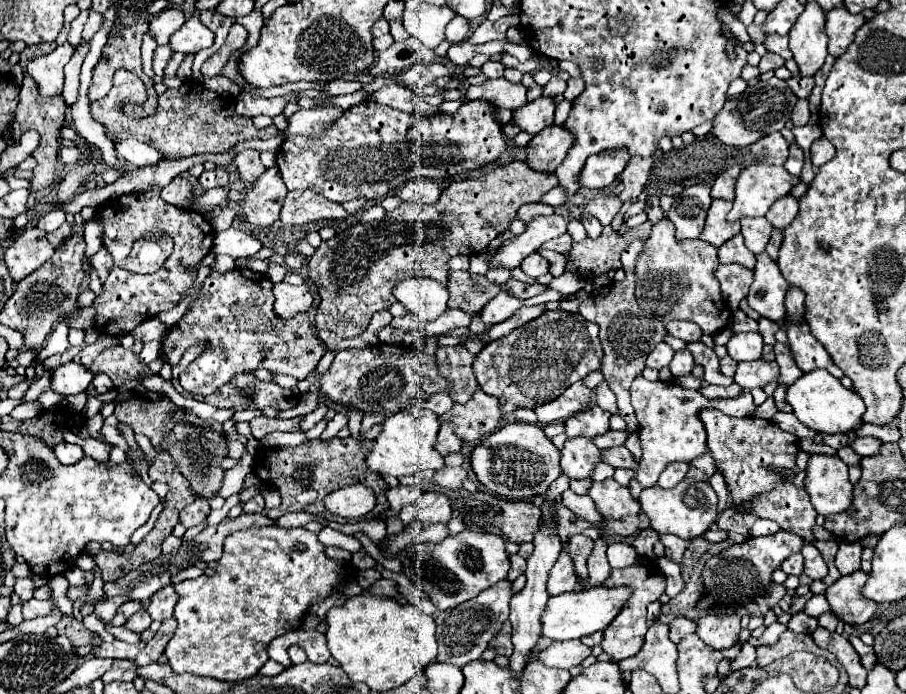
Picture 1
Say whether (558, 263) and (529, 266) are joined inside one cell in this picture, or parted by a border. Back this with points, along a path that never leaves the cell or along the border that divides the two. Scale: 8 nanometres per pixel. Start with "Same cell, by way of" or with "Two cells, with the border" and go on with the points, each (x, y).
Two cells, with the border (537, 251), (539, 254), (544, 256), (544, 258), (546, 258), (548, 262), (550, 262), (549, 272)

